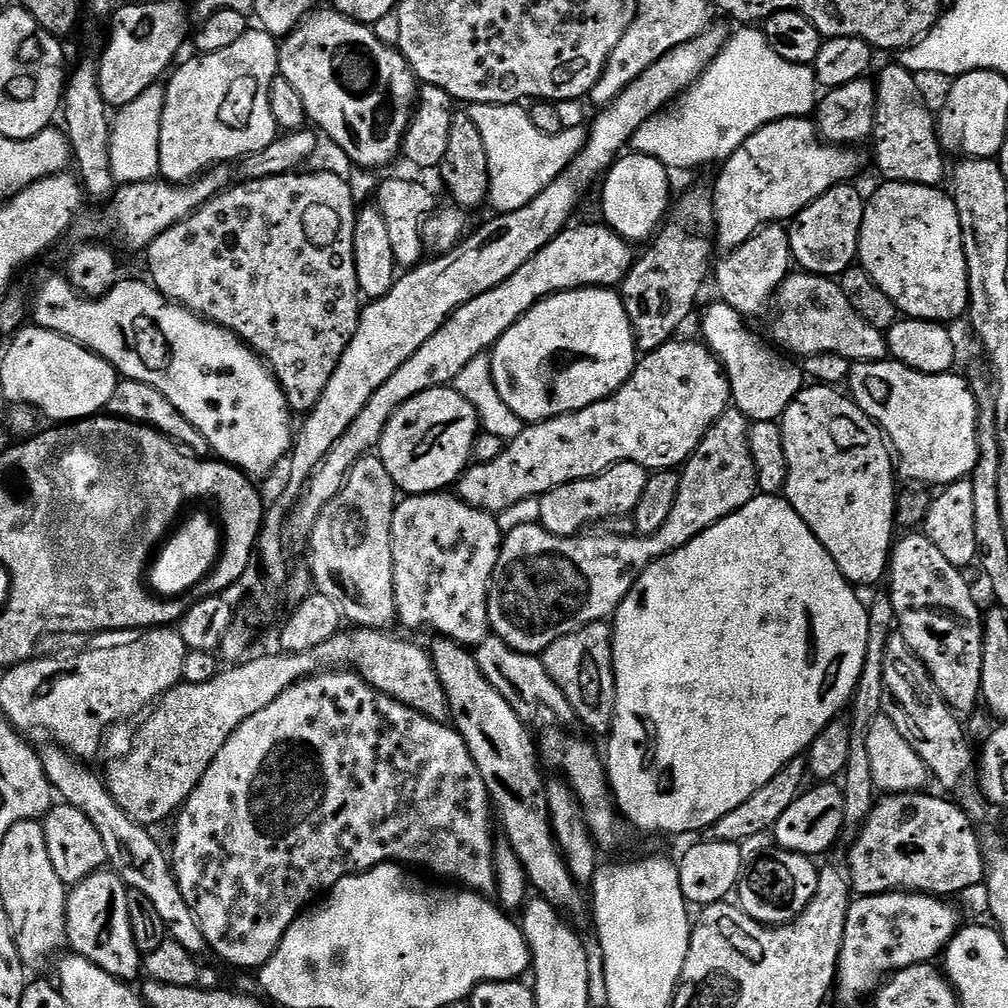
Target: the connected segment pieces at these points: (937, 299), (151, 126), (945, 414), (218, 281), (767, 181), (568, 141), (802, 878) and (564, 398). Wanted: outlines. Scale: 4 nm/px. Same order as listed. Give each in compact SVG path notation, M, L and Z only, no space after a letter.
M881 185L864 205L859 263L905 317L937 322L963 317L968 311L968 267L956 203L940 186Z
M163 83L151 84L134 102L115 113L110 142L110 166L117 185L137 184L160 176L160 135L164 109Z
M894 359L865 360L851 365L846 381L850 399L875 422L884 433L891 451L898 457L898 472L916 486L943 486L967 480L978 466L978 430L976 429L976 396L967 379L952 372L931 376L916 372Z
M300 170L286 176L237 182L217 194L210 202L206 202L198 211L191 212L182 222L158 234L158 238L154 238L154 242L146 250L148 272L152 275L150 280L154 287L167 300L182 308L190 309L196 316L203 316L205 320L221 324L226 330L234 333L239 340L243 340L249 348L254 349L260 355L260 359L272 369L272 375L284 391L284 397L288 399L289 409L296 414L311 412L318 398L322 398L322 390L326 390L326 382L330 382L330 374L334 374L342 354L346 354L346 346L350 346L358 330L362 307L362 293L358 286L358 274L354 262L354 226L358 203L356 204L355 198L352 197L351 186L338 173L308 171Z
M786 117L762 126L725 160L710 192L714 240L724 250L742 246L767 224L791 222L810 202L831 188L855 181L860 172L859 151L828 143L811 119Z
M469 104L466 108L467 114L470 118L474 118L474 126L478 126L478 130L482 134L482 142L486 146L486 162L490 162L490 186L488 187L487 203L493 204L496 207L497 213L513 212L514 210L522 210L524 206L530 202L534 202L536 198L548 186L550 182L554 182L554 178L558 178L564 171L572 164L572 160L577 156L584 148L584 142L586 139L585 129L572 128L572 126L565 126L558 134L542 134L542 130L537 130L534 127L534 122L530 122L528 117L528 108L521 106L520 104Z
M775 851L758 857L752 869L741 875L738 885L740 909L765 926L794 923L804 913L806 906L810 906L820 881L820 868L815 859L797 852Z
M579 288L539 300L490 349L494 386L525 422L582 410L618 391L638 363L636 339L619 291Z

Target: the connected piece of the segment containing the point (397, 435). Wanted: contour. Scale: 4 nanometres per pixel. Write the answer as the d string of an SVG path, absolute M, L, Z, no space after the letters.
M455 387L431 388L410 398L410 402L393 414L380 439L378 455L401 493L424 496L428 492L442 492L451 489L459 481L464 469L469 467L480 431L480 419L474 406L470 406L470 402L466 402L466 398L462 398Z

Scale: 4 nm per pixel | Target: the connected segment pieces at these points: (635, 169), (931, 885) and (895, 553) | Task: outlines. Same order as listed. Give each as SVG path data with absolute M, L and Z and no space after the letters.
M637 154L621 155L602 180L604 189L600 192L600 208L604 211L603 223L623 240L651 241L670 212L670 201L673 199L670 177L669 168L656 158Z
M920 792L884 794L873 803L863 824L859 825L857 832L860 833L848 852L846 871L856 896L877 896L902 891L956 898L970 886L985 883L986 865L977 825L960 809L959 803L952 801L951 804L940 796L924 795Z
M912 530L893 543L886 573L886 592L896 615L898 635L926 666L934 686L938 686L953 712L968 718L981 703L984 622L982 608L980 612L964 576L967 575L961 569L946 562L946 557L930 538Z

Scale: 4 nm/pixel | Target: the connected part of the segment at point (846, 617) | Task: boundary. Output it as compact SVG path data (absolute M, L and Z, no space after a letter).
M757 494L753 500L746 502L746 506L742 506L742 510L722 518L717 524L710 526L690 542L686 542L686 546L668 552L661 560L652 563L638 578L638 582L634 582L630 594L626 594L626 598L617 606L616 615L611 621L612 669L616 679L616 705L614 706L612 731L606 737L606 743L608 743L606 771L608 773L610 796L618 809L619 815L631 827L633 824L634 827L641 828L644 832L700 832L703 828L705 831L711 829L712 824L718 822L718 818L722 818L722 814L730 814L730 810L734 810L734 806L742 806L742 802L746 802L758 789L766 786L766 782L770 782L770 778L774 778L774 774L778 774L778 770L786 767L791 760L804 756L809 746L814 742L814 738L818 738L818 734L822 734L822 730L826 730L826 726L830 726L830 722L843 713L840 712L843 708L845 711L851 705L852 697L856 694L856 687L864 669L866 650L868 649L868 609L865 601L860 601L860 596L856 592L859 591L849 584L847 578L842 574L842 570L838 570L834 558L830 558L826 546L822 546L822 542L818 542L818 538L814 538L810 526L806 526L806 522L802 522L802 518L794 510L794 506L790 506L783 495L765 496Z

